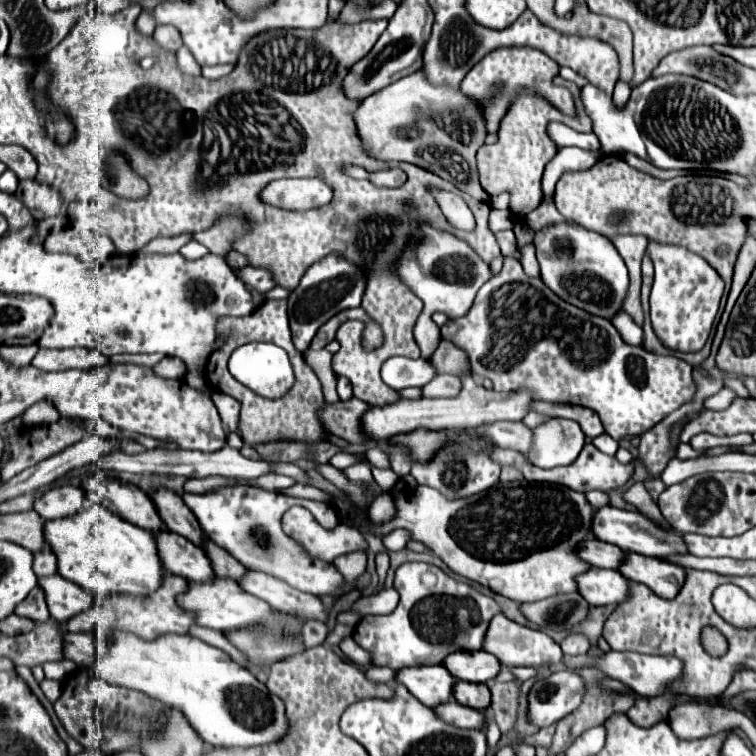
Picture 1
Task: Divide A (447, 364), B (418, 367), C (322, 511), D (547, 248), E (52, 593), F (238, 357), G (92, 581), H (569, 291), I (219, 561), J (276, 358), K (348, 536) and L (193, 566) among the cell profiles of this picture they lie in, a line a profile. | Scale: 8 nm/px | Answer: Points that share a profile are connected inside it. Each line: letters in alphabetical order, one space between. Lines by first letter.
A
B
C
D H
E
F J
G
I
K
L

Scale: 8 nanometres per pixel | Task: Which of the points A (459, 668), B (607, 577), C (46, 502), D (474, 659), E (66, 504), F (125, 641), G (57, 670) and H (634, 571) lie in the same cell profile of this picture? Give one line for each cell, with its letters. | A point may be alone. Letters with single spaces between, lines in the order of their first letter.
A D
B
C E
F
G
H

